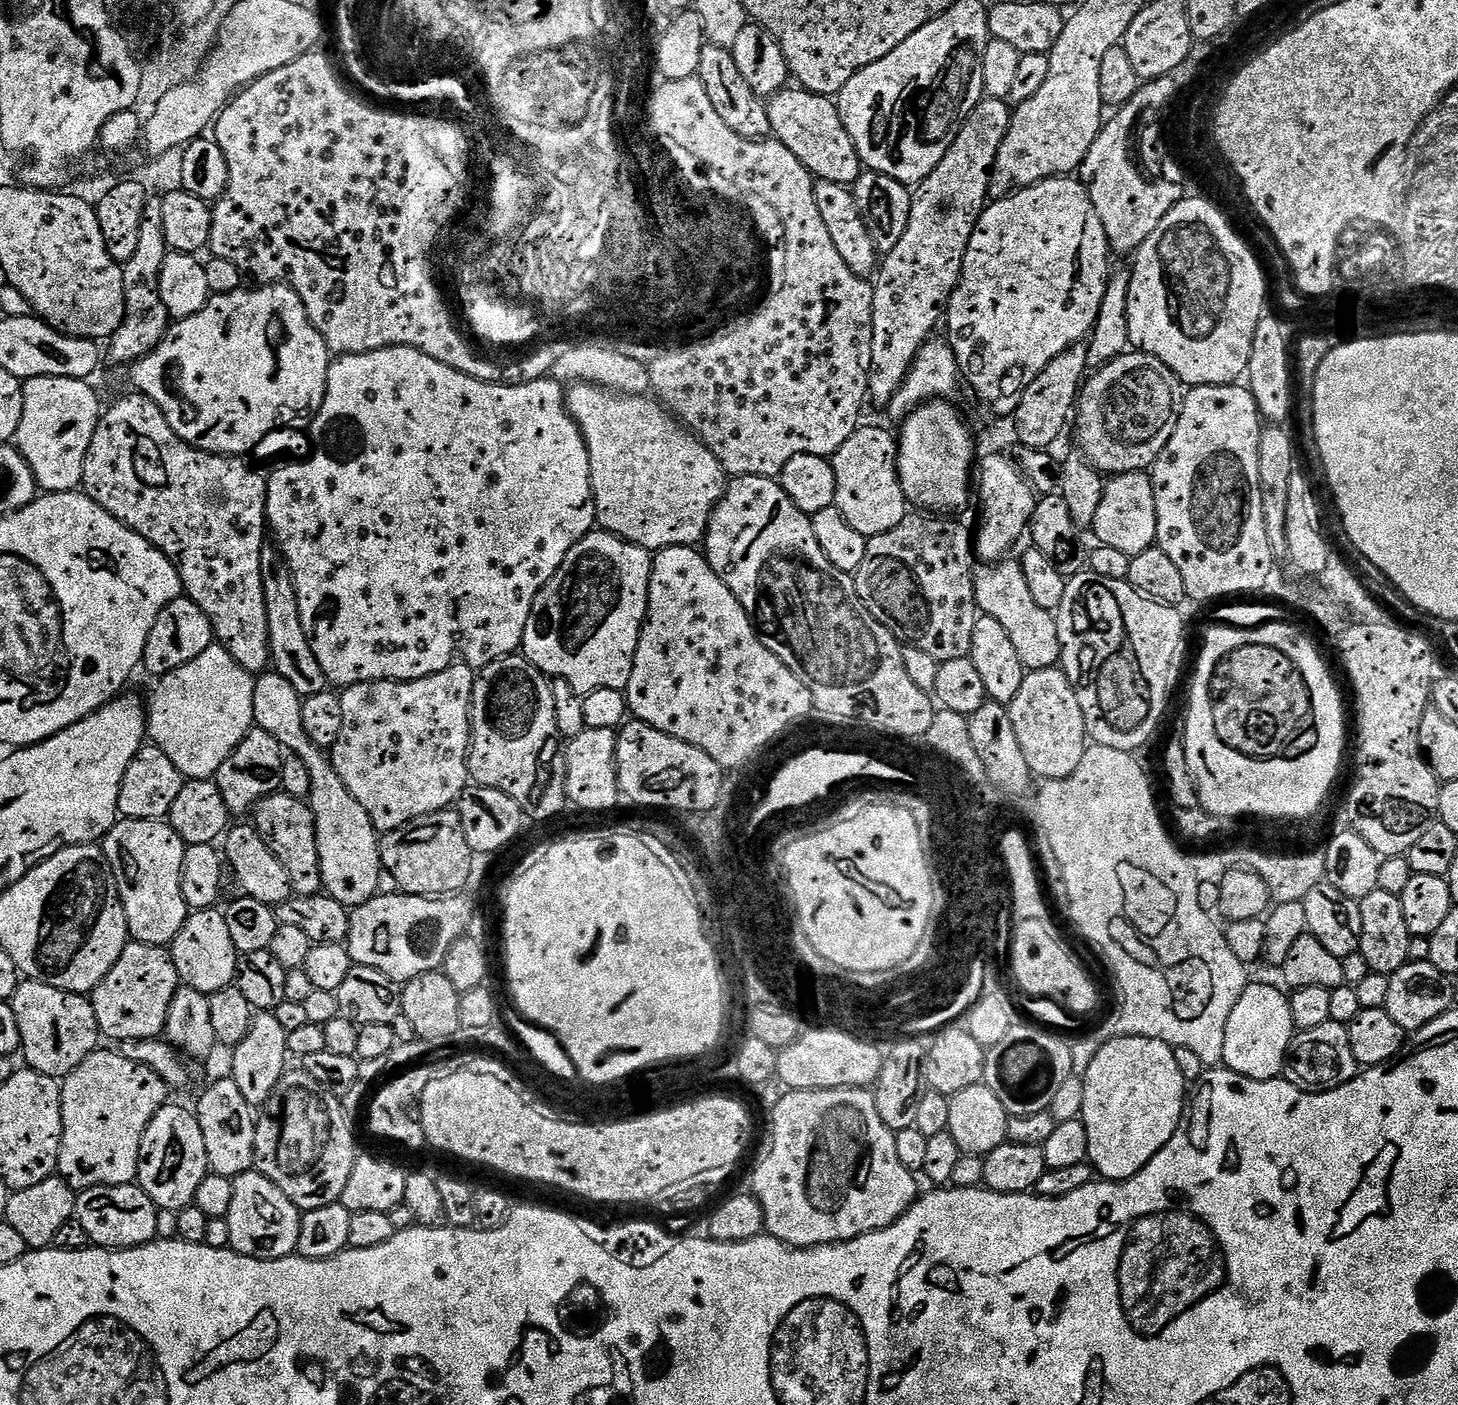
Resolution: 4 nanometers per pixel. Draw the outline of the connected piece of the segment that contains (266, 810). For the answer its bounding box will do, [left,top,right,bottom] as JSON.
[254,790,324,896]

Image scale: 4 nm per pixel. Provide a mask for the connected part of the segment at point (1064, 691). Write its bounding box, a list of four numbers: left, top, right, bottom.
[1008,666,1090,781]

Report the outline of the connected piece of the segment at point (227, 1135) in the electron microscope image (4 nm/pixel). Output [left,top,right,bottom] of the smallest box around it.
[194,1078,257,1178]

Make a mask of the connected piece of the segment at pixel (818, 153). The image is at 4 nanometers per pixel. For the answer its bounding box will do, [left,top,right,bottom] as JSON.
[767,86,862,185]

